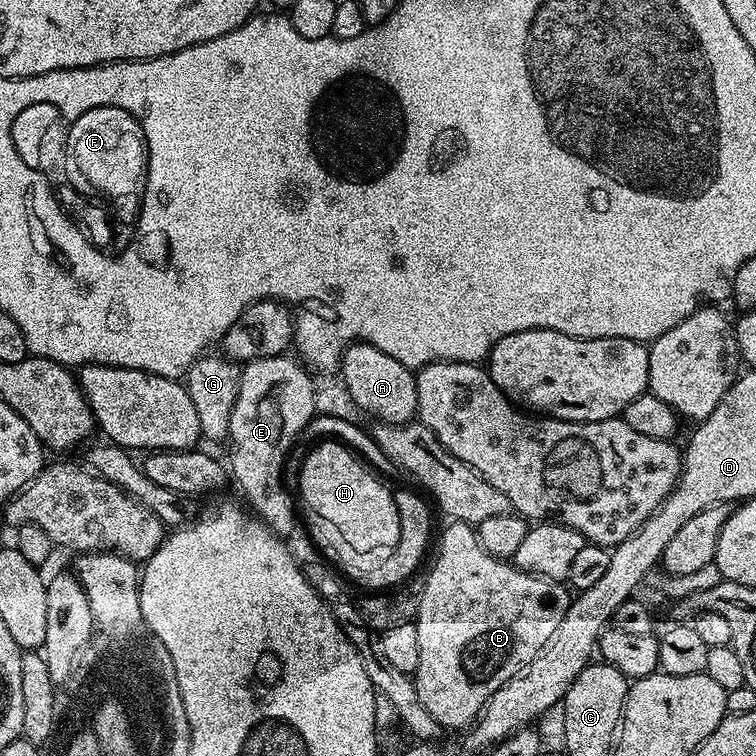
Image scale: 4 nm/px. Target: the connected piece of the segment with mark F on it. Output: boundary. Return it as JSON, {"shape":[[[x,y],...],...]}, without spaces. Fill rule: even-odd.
{"shape":[[[120,104],[120,110],[86,114],[72,130],[66,162],[66,182],[70,190],[88,202],[88,210],[98,220],[120,220],[120,260],[140,240],[148,184],[152,184],[152,140],[148,140],[148,128],[144,128],[144,120],[139,118],[124,104]]]}

